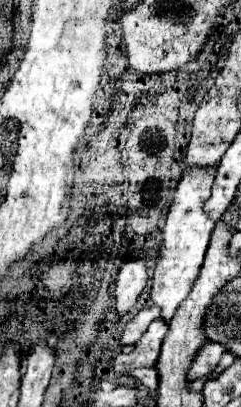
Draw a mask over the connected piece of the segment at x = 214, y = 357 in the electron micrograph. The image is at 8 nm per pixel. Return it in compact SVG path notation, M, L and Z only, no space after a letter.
M207 343L195 357L191 369L189 369L189 379L201 379L207 377L215 371L215 367L221 361L221 355L225 353L225 347L221 347L221 343Z

